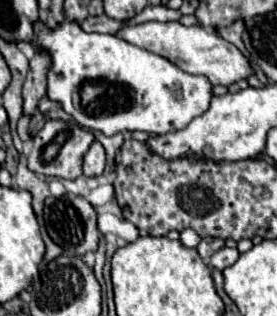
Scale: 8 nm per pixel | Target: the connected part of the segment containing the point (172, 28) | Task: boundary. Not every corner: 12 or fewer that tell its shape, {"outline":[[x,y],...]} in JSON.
{"outline":[[146,22],[118,32],[214,86],[254,76],[214,30]]}

